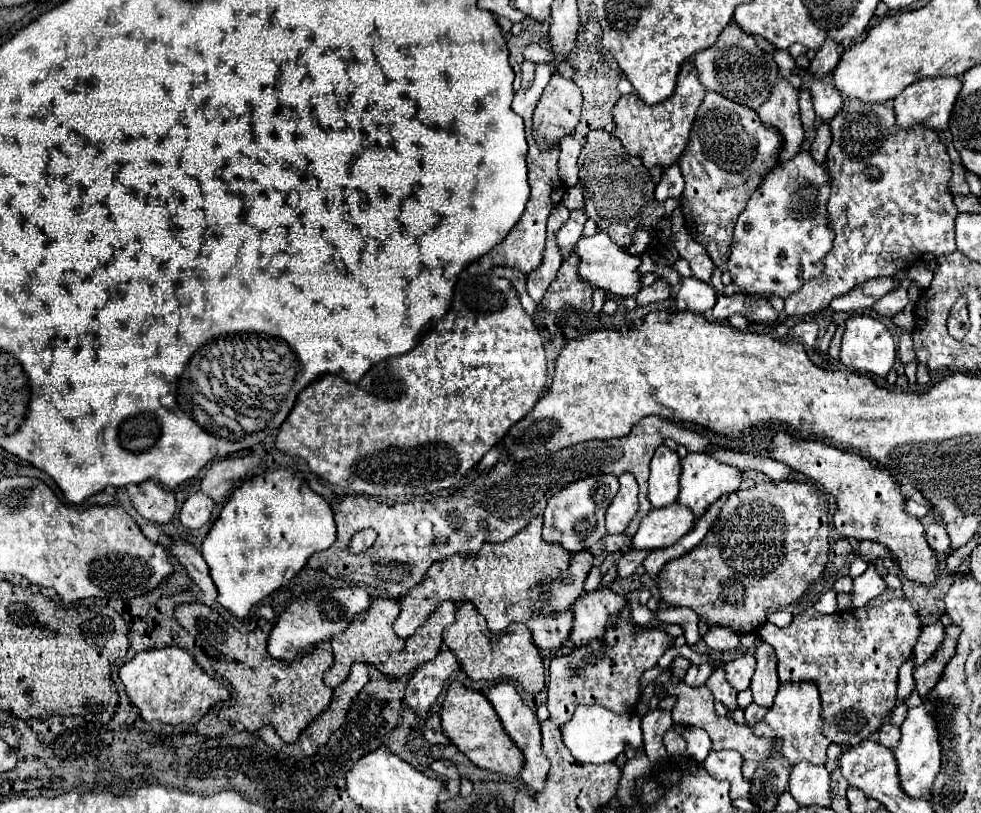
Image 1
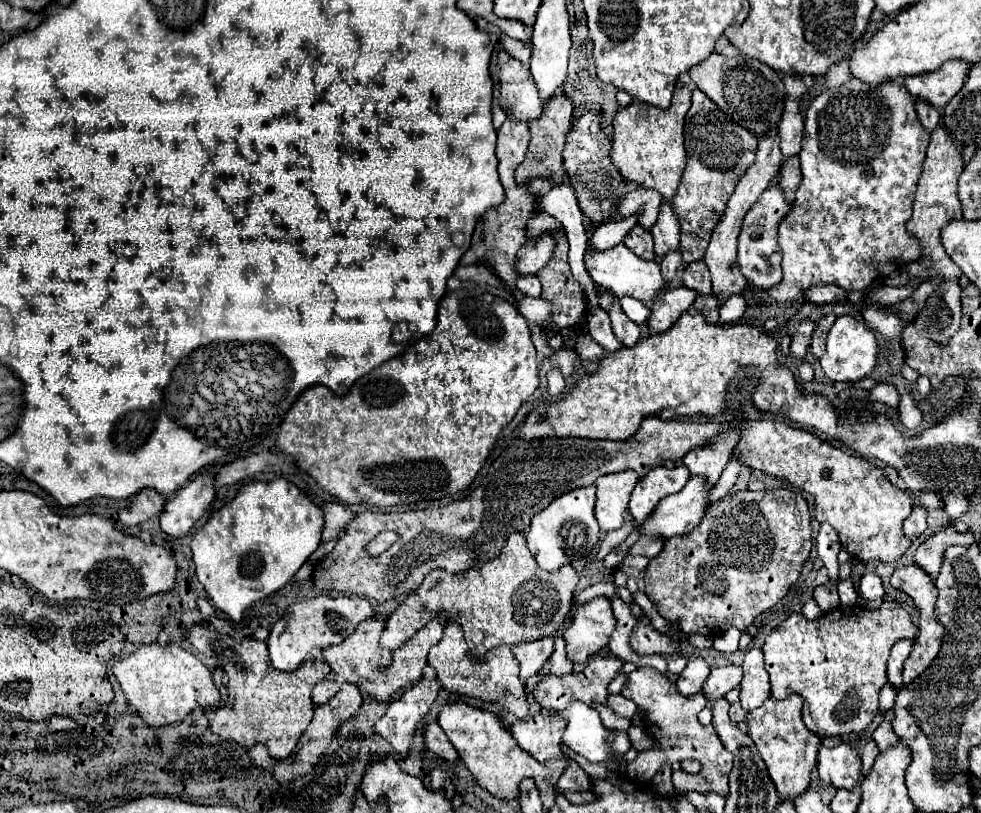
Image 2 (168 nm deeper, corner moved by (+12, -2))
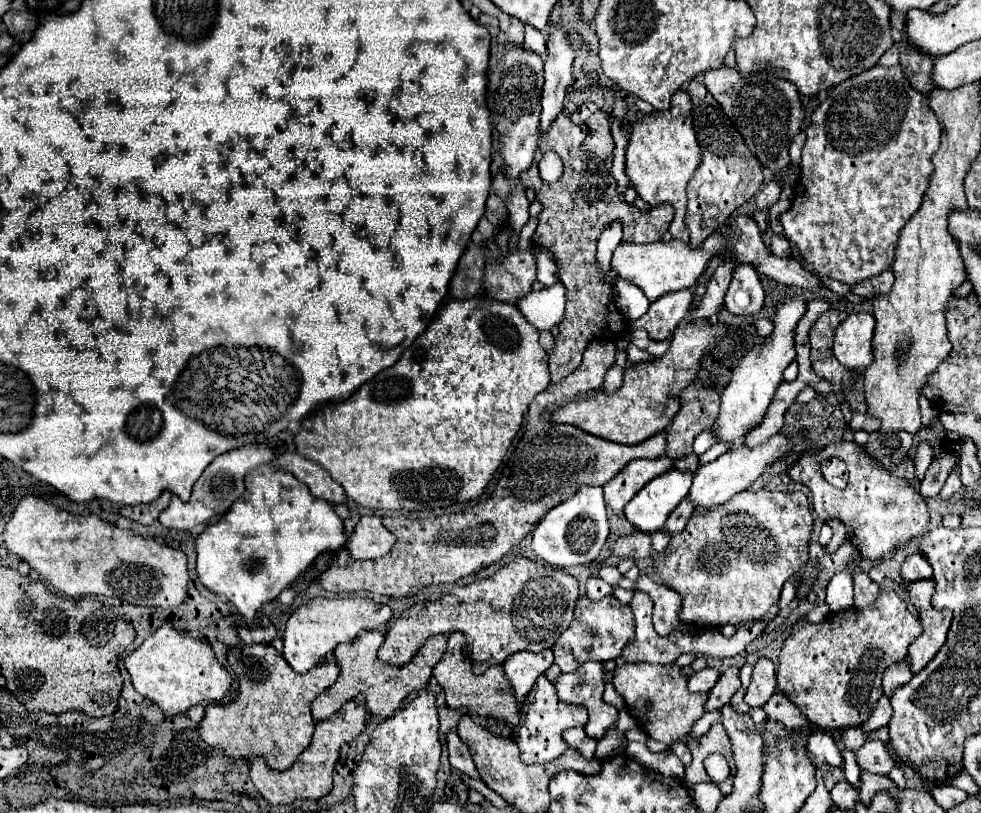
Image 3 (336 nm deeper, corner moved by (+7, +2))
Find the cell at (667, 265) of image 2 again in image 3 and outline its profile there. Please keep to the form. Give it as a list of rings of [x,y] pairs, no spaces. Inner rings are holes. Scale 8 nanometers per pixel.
[[[679,90],[671,100],[669,110],[653,112],[651,116],[645,116],[641,122],[633,126],[631,140],[627,146],[627,176],[635,186],[637,194],[649,206],[671,204],[675,208],[675,218],[671,222],[671,236],[675,240],[689,242],[689,232],[685,228],[685,188],[699,164],[701,150],[691,124],[691,98],[687,92]]]

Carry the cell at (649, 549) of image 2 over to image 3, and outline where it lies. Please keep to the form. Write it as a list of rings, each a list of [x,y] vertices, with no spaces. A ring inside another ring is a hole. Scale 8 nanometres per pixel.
[[[689,498],[681,500],[681,504],[671,512],[671,516],[669,516],[667,524],[665,524],[665,530],[667,530],[669,534],[681,532],[681,530],[685,528],[685,524],[687,524],[689,516],[693,514],[693,510],[695,510],[695,508],[693,508],[693,504],[689,504]]]

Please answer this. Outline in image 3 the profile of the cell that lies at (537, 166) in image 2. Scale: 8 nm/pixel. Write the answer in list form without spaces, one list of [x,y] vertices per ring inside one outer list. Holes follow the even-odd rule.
[[[561,112],[553,122],[553,128],[541,136],[535,152],[535,162],[527,172],[521,174],[521,184],[533,186],[537,198],[543,204],[543,210],[539,214],[539,224],[533,234],[533,242],[553,252],[559,268],[559,280],[567,288],[565,316],[557,326],[559,332],[555,334],[555,348],[549,352],[551,382],[557,382],[577,370],[577,366],[581,364],[581,356],[591,340],[605,338],[617,342],[629,334],[627,328],[629,320],[617,310],[613,298],[613,284],[617,272],[609,272],[609,276],[605,276],[595,260],[597,240],[605,230],[605,226],[613,222],[621,222],[623,226],[621,242],[645,244],[645,242],[659,242],[661,236],[669,230],[669,224],[673,220],[673,208],[669,204],[659,206],[659,210],[647,210],[647,212],[629,206],[617,190],[617,182],[611,174],[611,164],[583,150],[583,140],[587,136],[589,136],[587,126],[573,124],[569,114]],[[547,150],[557,152],[565,164],[563,176],[551,186],[541,182],[539,168],[537,168],[541,156]]]

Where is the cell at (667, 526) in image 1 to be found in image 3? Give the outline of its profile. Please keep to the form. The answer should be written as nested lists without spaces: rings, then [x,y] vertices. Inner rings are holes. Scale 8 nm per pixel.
[[[775,434],[765,444],[759,444],[759,446],[753,446],[753,448],[741,446],[741,448],[737,448],[737,452],[729,450],[723,456],[719,456],[717,460],[699,466],[699,470],[693,476],[693,486],[691,486],[689,498],[697,506],[705,506],[705,508],[725,504],[737,492],[747,490],[765,472],[767,466],[771,466],[775,462],[781,462],[791,452],[793,452],[793,446],[789,444],[787,436],[783,436],[783,434]]]

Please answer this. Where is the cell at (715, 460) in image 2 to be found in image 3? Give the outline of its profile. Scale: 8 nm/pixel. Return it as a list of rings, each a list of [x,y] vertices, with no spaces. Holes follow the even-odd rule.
[[[801,296],[785,298],[783,304],[775,308],[773,318],[773,332],[765,338],[763,344],[755,344],[735,366],[731,382],[721,394],[721,412],[715,424],[719,426],[717,438],[719,442],[731,444],[731,448],[743,446],[745,434],[753,428],[753,424],[759,424],[765,416],[765,408],[773,400],[773,392],[783,382],[785,368],[795,360],[795,326],[801,320],[801,316],[807,312],[807,302]]]

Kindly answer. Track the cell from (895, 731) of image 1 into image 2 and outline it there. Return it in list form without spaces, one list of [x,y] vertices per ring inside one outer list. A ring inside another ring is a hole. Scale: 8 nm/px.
[[[868,740],[868,744],[862,748],[862,762],[864,762],[862,774],[868,774],[868,770],[872,768],[872,764],[874,764],[874,760],[876,760],[878,754],[880,754],[878,744],[874,740]]]

